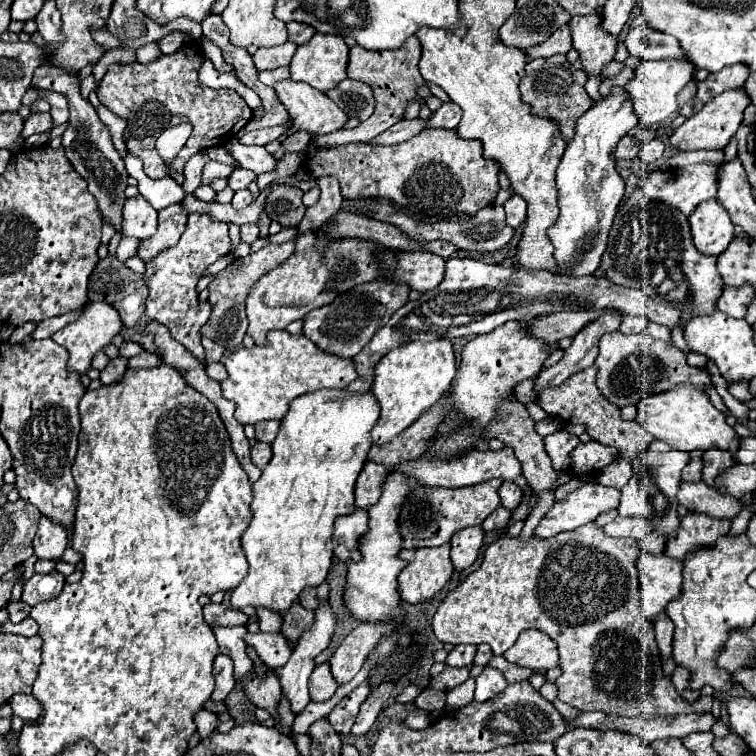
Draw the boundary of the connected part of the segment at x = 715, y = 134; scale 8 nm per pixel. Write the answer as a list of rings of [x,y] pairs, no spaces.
[[[729,89],[705,103],[705,107],[689,117],[681,127],[675,129],[675,133],[669,137],[669,145],[677,151],[697,151],[697,149],[723,149],[729,139],[735,135],[743,121],[743,111],[749,105],[749,95],[745,89]]]

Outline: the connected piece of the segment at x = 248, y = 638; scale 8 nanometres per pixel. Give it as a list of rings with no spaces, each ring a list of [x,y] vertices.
[[[247,633],[243,641],[253,647],[259,655],[259,659],[269,667],[277,669],[283,663],[287,663],[291,649],[287,647],[287,639],[281,633]]]

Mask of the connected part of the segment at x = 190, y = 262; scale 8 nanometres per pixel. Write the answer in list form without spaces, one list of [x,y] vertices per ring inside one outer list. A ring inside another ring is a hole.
[[[207,213],[189,214],[187,229],[181,235],[181,239],[177,241],[177,245],[161,251],[157,257],[153,257],[151,261],[145,263],[143,281],[149,289],[147,301],[145,301],[145,313],[139,319],[139,325],[135,325],[131,329],[127,325],[123,325],[119,335],[125,341],[135,341],[145,351],[161,357],[161,351],[155,345],[153,335],[145,333],[147,325],[151,321],[157,321],[157,323],[165,325],[169,329],[171,337],[175,341],[179,341],[199,363],[205,363],[205,349],[201,345],[201,327],[207,323],[211,309],[207,303],[199,301],[199,293],[195,287],[197,287],[197,281],[203,277],[205,269],[211,263],[215,263],[219,257],[225,257],[231,251],[231,239],[229,239],[227,229],[229,229],[227,223],[221,223]]]

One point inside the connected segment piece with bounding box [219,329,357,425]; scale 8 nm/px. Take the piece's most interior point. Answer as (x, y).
(261, 381)

